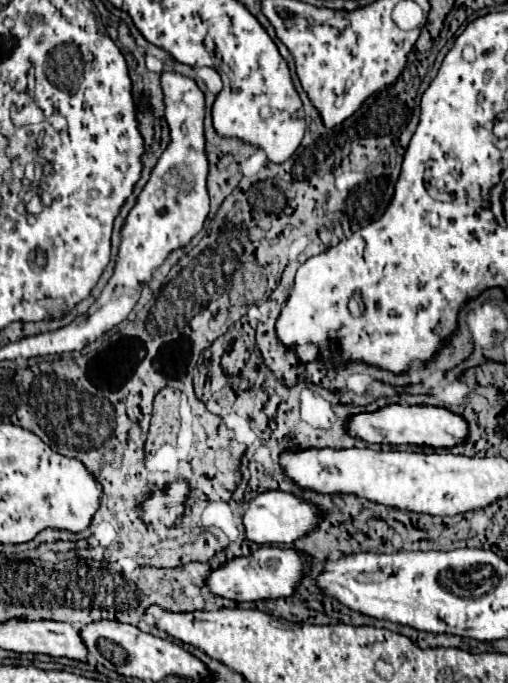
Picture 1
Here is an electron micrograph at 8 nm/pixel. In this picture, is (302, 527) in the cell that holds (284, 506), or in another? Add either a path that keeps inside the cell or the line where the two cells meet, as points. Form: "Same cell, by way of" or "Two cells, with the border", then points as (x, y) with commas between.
Same cell, by way of (298, 514)

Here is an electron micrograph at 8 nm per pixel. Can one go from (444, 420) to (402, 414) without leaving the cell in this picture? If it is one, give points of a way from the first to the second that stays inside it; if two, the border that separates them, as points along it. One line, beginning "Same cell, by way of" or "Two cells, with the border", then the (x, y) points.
Same cell, by way of (423, 423)

